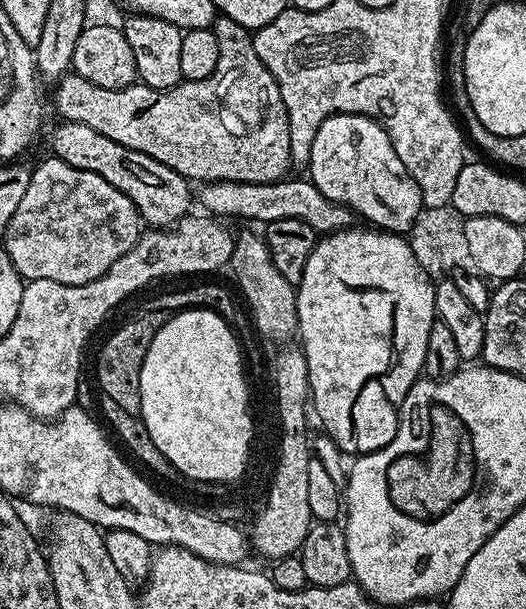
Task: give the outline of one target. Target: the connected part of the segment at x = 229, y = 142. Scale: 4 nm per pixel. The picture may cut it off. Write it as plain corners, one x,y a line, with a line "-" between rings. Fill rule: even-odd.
223,16
217,17
214,26
219,31
216,35
218,68
214,68
214,72
210,72
206,80
197,82
181,80
177,86
169,90
155,90
143,84
111,90
98,88
98,84
90,84
90,80
82,80
82,76
69,72
54,86
59,117
66,122
86,124
94,128
94,132
102,132
102,136
126,148
142,152
158,160
158,164
166,164
166,168
174,168
174,172
178,172
192,184
209,182
262,184
281,181
289,173
288,166
290,167
292,162
290,124
282,92
274,76
266,68
266,64
258,60
258,52
254,52
253,31
237,22
230,25
228,19

